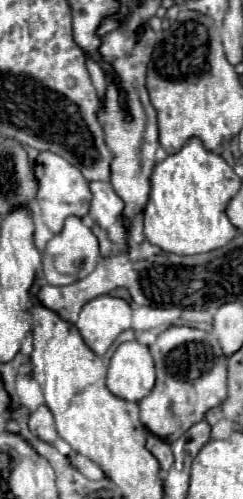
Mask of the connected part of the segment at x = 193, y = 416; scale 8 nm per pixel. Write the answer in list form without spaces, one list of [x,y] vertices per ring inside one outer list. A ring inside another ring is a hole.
[[[189,326],[167,328],[149,350],[155,360],[157,382],[151,394],[139,402],[141,422],[151,434],[171,444],[193,424],[201,422],[207,410],[227,398],[227,356],[221,352],[217,338]]]

